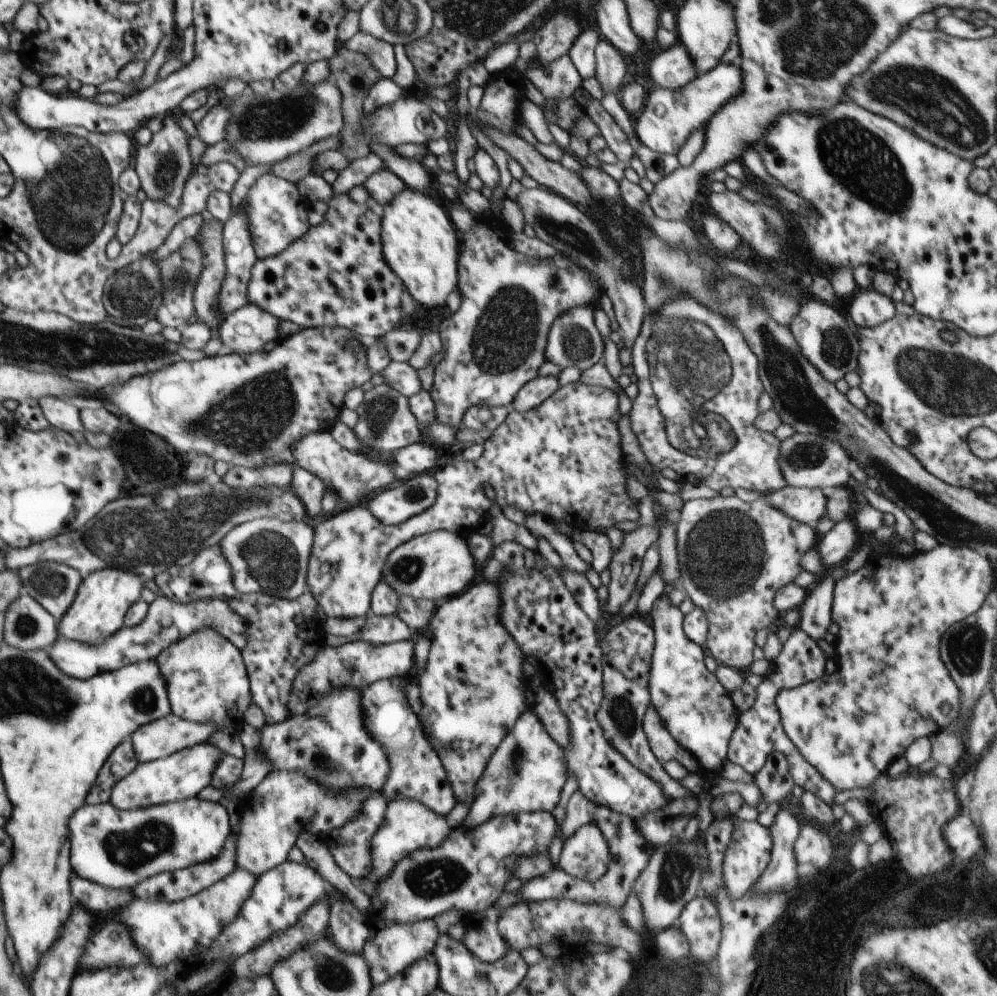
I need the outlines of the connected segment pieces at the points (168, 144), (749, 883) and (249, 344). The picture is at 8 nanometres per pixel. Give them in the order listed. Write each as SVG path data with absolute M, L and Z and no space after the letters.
M179 110L170 112L166 117L163 117L160 130L153 133L152 140L148 144L139 146L136 152L136 160L134 160L141 189L146 192L147 196L154 193L157 198L164 199L166 204L173 206L173 208L181 203L184 185L196 169L189 149L189 138L191 136L181 127L185 119L184 113Z
M738 816L732 817L735 818L736 831L733 832L731 843L725 852L722 874L725 891L735 899L740 898L754 888L757 880L766 870L771 859L773 840L770 829L760 825L758 821L743 821Z
M247 303L242 308L236 309L223 320L219 328L219 336L223 342L223 353L255 353L264 348L270 340L279 339L280 319L258 305Z

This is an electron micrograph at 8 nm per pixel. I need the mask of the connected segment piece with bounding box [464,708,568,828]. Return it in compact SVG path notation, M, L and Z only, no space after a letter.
M527 708L514 728L494 751L475 788L475 797L470 807L466 826L474 828L490 816L519 812L548 811L558 804L562 787L568 778L565 750L542 724L539 716Z

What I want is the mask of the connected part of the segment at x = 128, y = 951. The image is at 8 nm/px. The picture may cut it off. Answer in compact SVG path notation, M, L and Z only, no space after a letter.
M108 922L100 932L89 938L80 959L80 969L101 969L114 964L119 967L133 967L151 960L131 937L131 930L124 923Z

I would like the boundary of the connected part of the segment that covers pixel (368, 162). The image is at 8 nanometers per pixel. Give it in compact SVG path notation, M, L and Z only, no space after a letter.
M372 152L367 157L353 160L348 168L338 173L332 185L333 196L338 193L348 195L355 186L363 185L372 173L380 169L386 169L386 167L383 166L382 159Z

